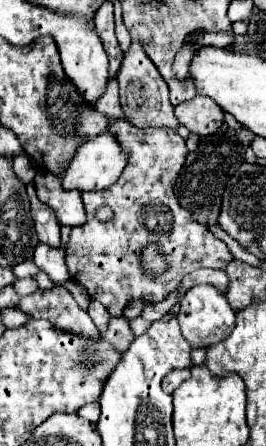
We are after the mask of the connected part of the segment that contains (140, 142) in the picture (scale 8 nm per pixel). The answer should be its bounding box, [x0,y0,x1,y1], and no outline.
[63,119,233,317]

